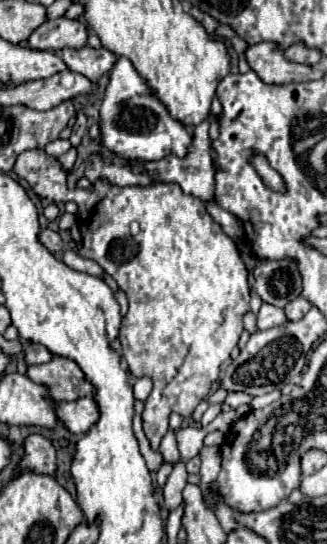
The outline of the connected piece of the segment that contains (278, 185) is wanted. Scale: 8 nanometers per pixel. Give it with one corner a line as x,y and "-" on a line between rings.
254,156
252,164
256,166
256,170
258,170
258,174
262,176
262,180
264,180
264,184
266,184
266,186
270,186
272,190
284,192
284,180
282,180
282,176
280,176
278,172
274,172
262,156

